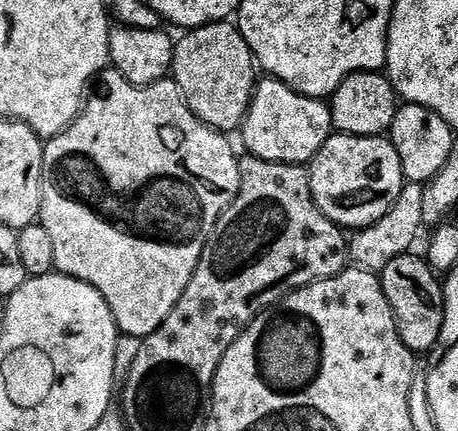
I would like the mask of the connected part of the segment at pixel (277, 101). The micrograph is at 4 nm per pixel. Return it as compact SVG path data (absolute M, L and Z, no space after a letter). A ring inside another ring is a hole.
M264 78L256 85L242 125L247 155L270 162L307 165L333 135L332 109L324 100L315 100L294 91L286 82Z

